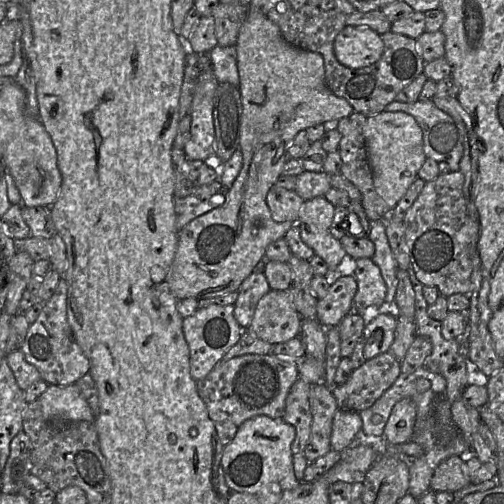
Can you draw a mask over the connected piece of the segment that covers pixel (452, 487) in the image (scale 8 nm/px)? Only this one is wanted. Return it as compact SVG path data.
M451 456L442 461L435 469L430 487L434 492L455 492L471 484L465 457Z

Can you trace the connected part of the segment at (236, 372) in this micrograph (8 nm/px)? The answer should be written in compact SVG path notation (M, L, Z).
M247 354L221 360L204 378L197 381L197 391L225 447L234 439L240 425L249 418L264 415L282 419L287 395L298 378L299 360L274 354Z

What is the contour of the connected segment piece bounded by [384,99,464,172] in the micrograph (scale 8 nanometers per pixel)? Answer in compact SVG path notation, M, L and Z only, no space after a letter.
M417 100L414 103L392 101L385 112L403 112L412 116L422 129L423 149L427 158L437 163L446 162L452 172L460 171L460 161L464 152L464 128L453 117L439 109L432 100Z

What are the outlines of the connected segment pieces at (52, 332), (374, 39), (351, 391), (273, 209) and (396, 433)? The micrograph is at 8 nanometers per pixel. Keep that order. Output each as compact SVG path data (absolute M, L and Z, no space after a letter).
M60 278L51 298L32 324L29 325L25 339L20 347L25 360L35 366L41 379L48 385L68 386L90 371L90 361L77 344L67 319L67 282Z
M345 26L334 40L334 54L342 65L359 69L377 62L384 50L383 40L368 26Z
M391 352L380 354L353 370L349 379L332 388L339 410L370 408L401 374L401 361Z
M274 186L266 196L271 216L276 222L297 223L304 201L295 191Z
M404 398L398 401L386 423L383 439L388 444L406 443L412 440L416 422L417 408L415 403Z

